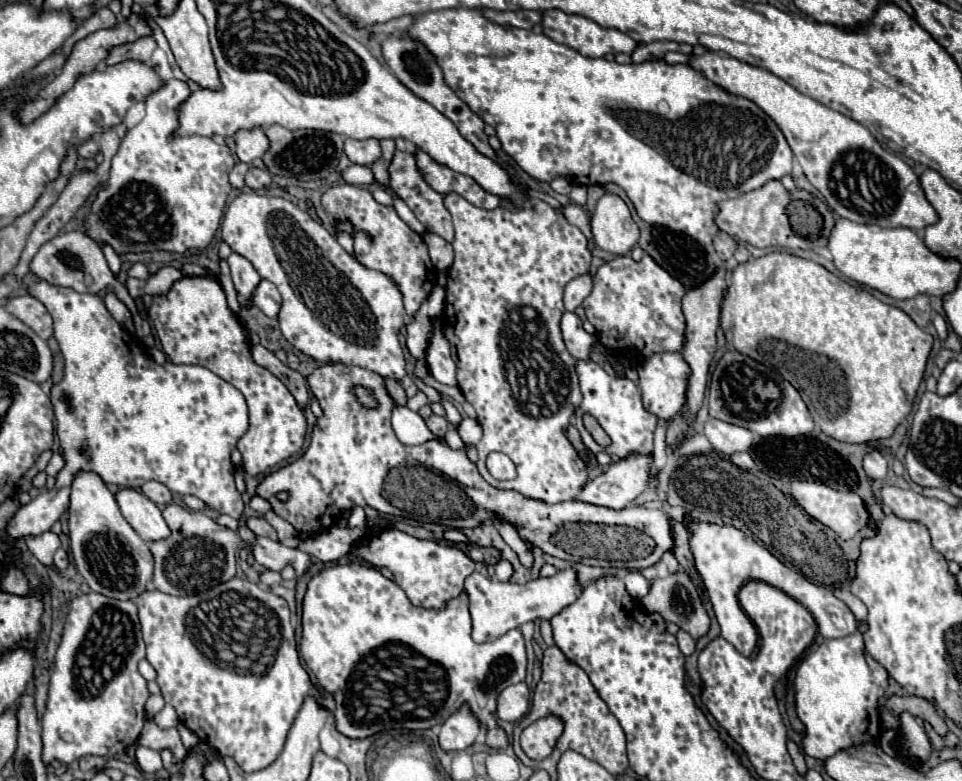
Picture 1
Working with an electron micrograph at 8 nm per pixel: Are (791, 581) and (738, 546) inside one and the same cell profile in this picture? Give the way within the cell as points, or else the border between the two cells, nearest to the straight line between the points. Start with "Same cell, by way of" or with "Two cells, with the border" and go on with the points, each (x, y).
Same cell, by way of (764, 561)

